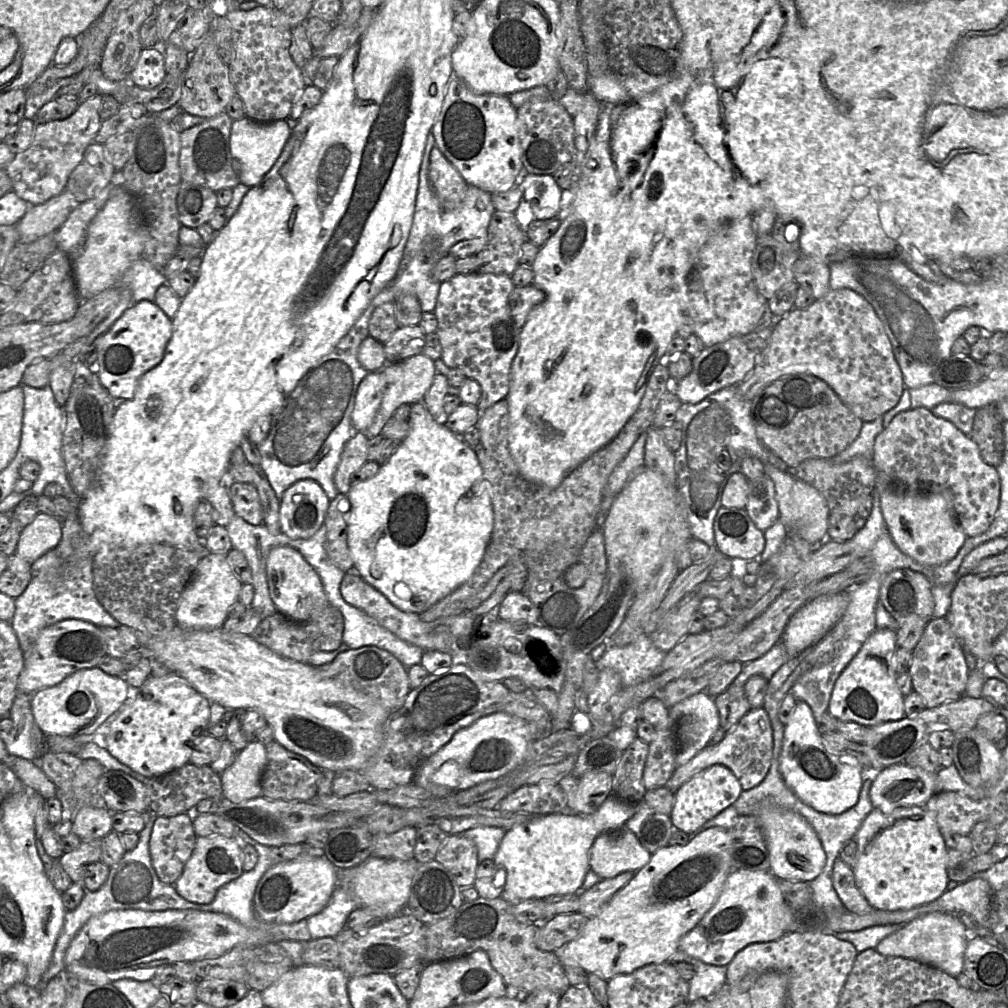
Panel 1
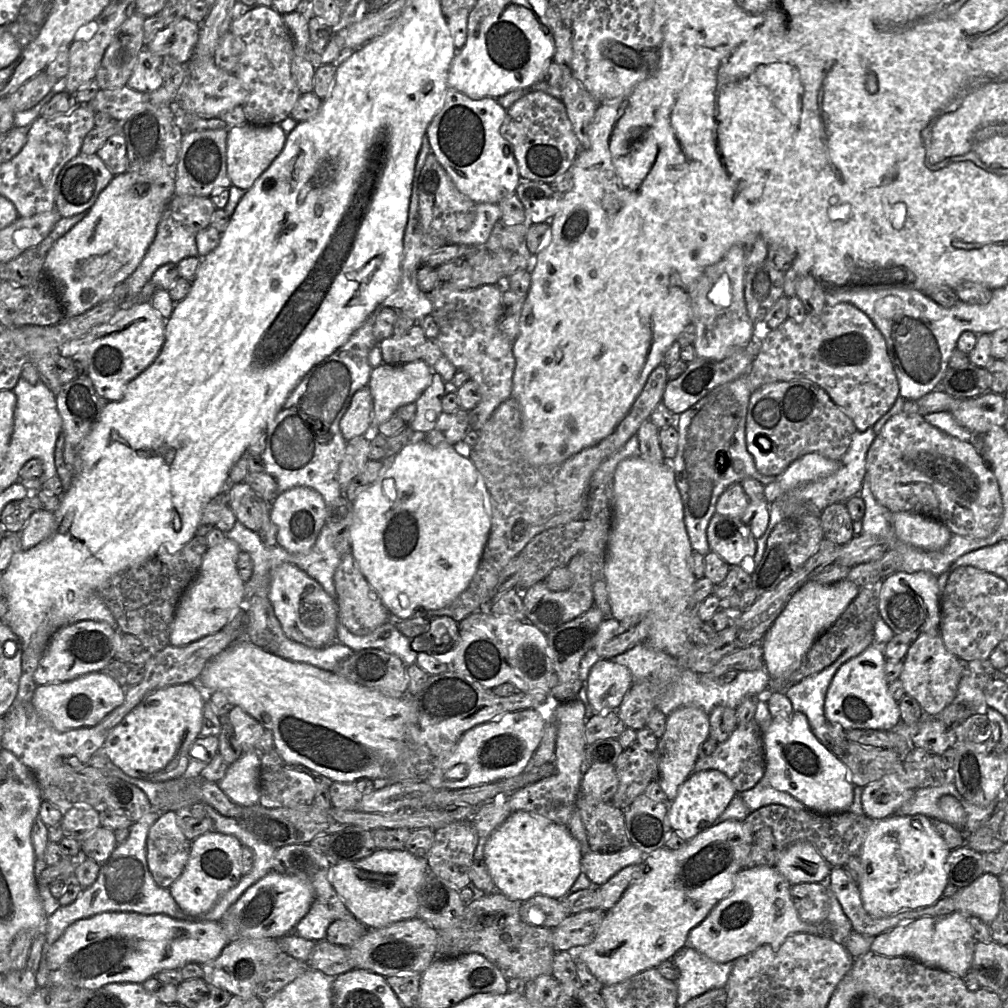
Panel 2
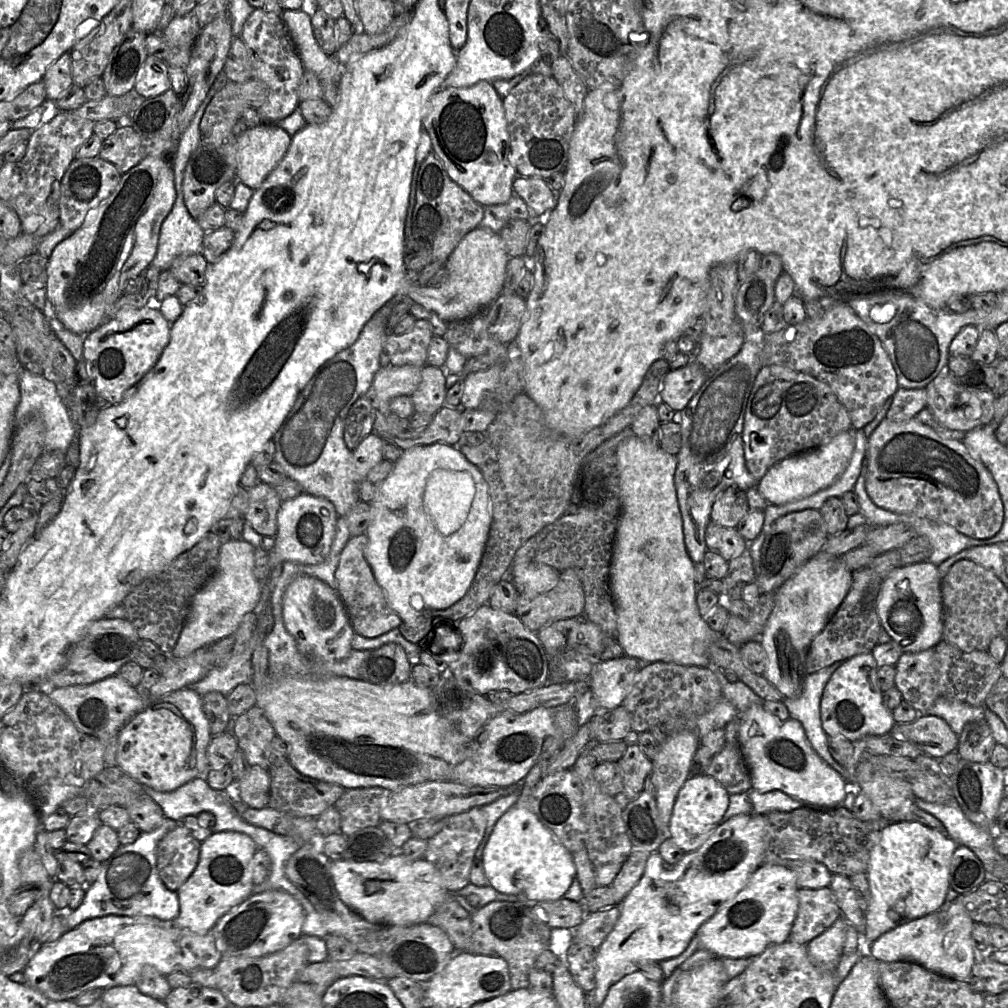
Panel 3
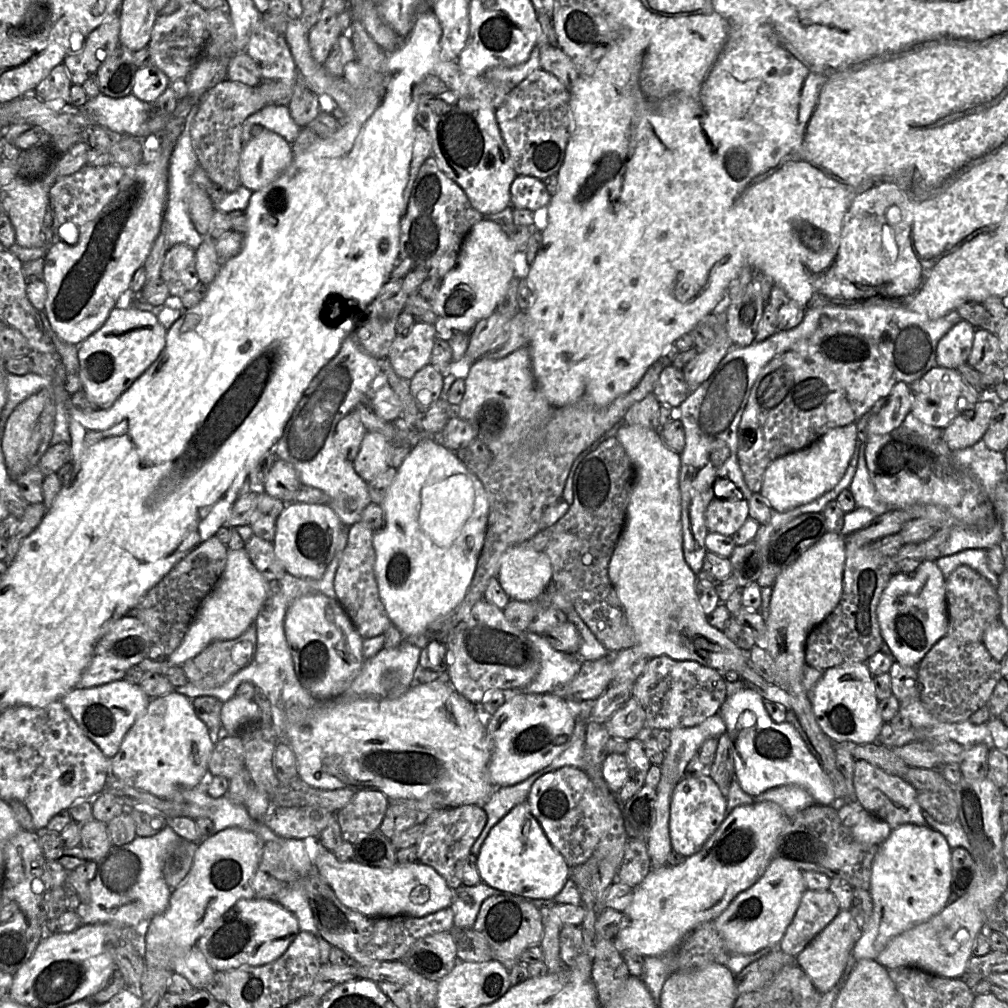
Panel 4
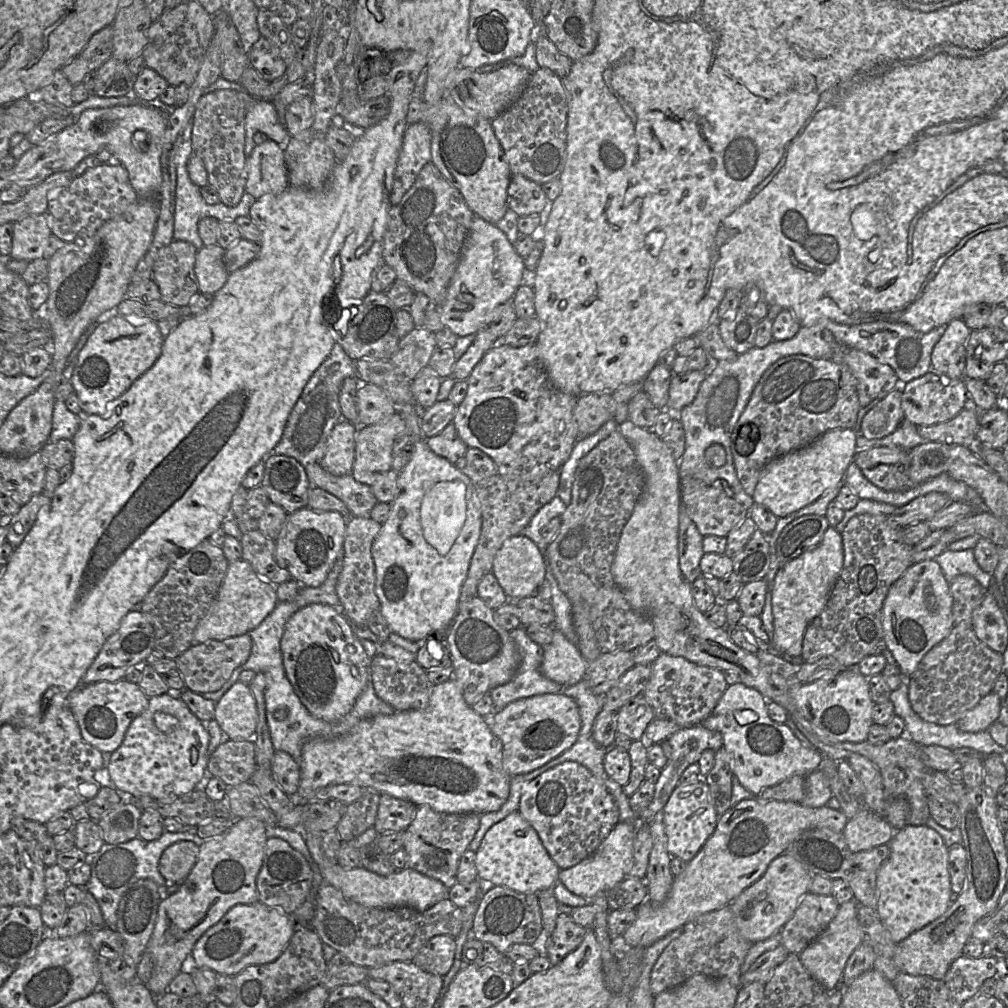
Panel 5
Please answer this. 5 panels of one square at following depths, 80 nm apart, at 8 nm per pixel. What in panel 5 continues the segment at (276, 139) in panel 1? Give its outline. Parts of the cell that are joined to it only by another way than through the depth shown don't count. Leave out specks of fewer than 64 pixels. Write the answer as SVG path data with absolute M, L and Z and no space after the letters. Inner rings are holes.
M267 138L256 145L247 158L245 191L259 199L265 194L279 194L289 187L284 148Z

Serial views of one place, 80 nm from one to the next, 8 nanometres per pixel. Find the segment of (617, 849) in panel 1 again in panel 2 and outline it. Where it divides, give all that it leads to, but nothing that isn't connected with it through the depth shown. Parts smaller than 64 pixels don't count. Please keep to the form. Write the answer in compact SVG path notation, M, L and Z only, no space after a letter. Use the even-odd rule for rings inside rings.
M630 844L614 853L589 851L582 857L582 872L591 880L593 886L601 886L627 866L641 864L645 855Z

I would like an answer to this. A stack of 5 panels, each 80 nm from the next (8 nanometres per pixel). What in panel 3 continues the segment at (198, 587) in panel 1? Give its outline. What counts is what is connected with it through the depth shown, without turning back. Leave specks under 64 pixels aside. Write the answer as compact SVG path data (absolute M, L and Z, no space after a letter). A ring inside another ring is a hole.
M231 539L221 546L217 570L193 597L186 623L171 652L173 657L187 657L230 636L238 629L244 616L254 611L261 598L261 583L253 573L254 549L243 539Z

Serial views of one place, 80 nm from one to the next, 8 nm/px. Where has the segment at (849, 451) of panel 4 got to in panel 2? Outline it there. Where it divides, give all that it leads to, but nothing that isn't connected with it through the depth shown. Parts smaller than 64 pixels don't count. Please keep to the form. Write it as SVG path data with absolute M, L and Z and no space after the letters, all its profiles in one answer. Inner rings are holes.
M809 453L792 462L788 468L764 487L765 499L771 503L799 485L835 473L840 460L827 458L819 453Z

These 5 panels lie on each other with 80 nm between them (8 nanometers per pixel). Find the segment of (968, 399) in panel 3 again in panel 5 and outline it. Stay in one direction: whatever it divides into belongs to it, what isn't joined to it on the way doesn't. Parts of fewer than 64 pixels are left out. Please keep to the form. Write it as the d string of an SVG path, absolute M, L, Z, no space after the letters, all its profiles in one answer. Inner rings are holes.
M929 370L923 376L913 379L902 385L901 407L904 418L917 426L930 426L947 422L956 417L965 407L965 402L970 397L963 379L952 379L947 375Z

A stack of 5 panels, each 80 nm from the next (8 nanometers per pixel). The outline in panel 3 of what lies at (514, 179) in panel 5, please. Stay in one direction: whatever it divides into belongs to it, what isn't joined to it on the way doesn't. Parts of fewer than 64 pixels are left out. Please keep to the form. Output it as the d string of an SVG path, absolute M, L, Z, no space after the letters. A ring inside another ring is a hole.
M517 175L513 182L513 191L528 206L533 220L548 215L557 202L557 193L541 177Z

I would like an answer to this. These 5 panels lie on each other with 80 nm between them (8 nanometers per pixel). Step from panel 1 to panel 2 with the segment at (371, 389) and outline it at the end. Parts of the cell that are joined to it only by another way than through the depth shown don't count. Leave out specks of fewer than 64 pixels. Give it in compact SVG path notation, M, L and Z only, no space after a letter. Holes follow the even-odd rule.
M368 386L358 390L340 423L341 432L348 442L365 435L372 428L374 402Z

